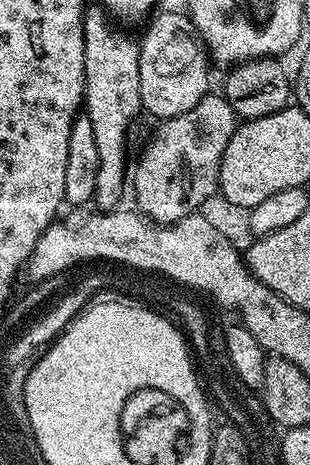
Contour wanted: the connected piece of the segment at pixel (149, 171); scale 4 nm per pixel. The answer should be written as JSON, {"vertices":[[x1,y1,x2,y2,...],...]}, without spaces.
{"vertices":[[207,94,193,109,178,114,177,117,165,119,159,125,161,128,153,134,148,149,141,154,140,161,137,164,135,161,134,175,130,180,131,191,132,188,136,191,135,207,154,224,177,224,182,218,199,213,203,209,200,207,212,195,217,195,222,154,226,150,226,142,230,142,234,134,237,123,236,111,220,94]]}

